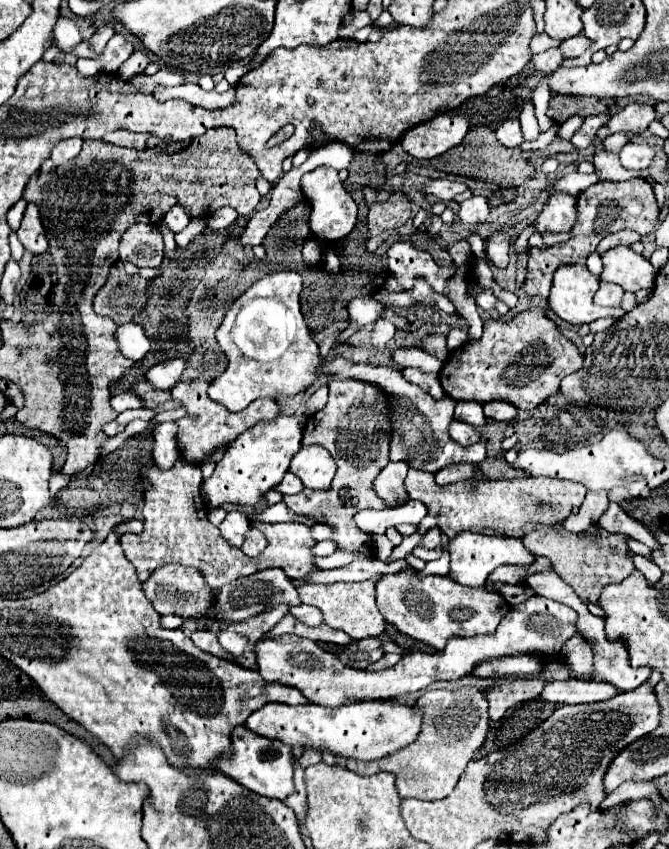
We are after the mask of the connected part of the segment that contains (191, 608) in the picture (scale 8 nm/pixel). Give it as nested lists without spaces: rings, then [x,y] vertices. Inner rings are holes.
[[[177,563],[159,567],[149,577],[149,581],[143,583],[143,591],[151,599],[155,611],[159,615],[179,615],[183,619],[189,619],[189,617],[201,619],[201,617],[209,615],[209,611],[215,605],[215,601],[209,595],[209,585],[205,585],[203,575],[193,567],[183,567],[183,565],[177,565]]]

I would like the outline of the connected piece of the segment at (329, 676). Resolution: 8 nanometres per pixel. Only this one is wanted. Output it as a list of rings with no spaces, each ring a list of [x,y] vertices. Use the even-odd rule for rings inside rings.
[[[533,595],[525,603],[511,609],[505,619],[499,623],[493,635],[477,635],[477,637],[453,637],[445,651],[437,653],[405,653],[401,661],[385,671],[361,671],[351,669],[339,661],[337,655],[315,649],[307,639],[295,635],[283,635],[277,639],[261,639],[255,645],[257,653],[257,669],[265,681],[279,681],[283,685],[291,685],[299,689],[311,703],[323,707],[337,707],[355,701],[371,701],[371,699],[389,699],[403,697],[407,693],[415,693],[419,689],[429,687],[437,681],[457,681],[471,673],[471,669],[495,657],[507,657],[515,653],[541,653],[555,655],[561,651],[563,643],[575,635],[577,613],[571,607],[549,601],[545,597]]]

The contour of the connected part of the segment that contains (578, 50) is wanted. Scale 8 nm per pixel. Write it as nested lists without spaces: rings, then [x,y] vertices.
[[[577,35],[577,37],[571,37],[571,39],[565,39],[559,49],[563,53],[563,59],[575,59],[579,55],[583,55],[583,51],[589,47],[589,39],[585,35]]]

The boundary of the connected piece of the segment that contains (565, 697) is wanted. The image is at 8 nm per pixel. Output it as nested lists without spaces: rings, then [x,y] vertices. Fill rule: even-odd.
[[[555,681],[547,683],[543,689],[543,699],[549,703],[563,703],[563,705],[579,705],[579,703],[597,703],[607,701],[617,695],[617,689],[609,683],[597,681]]]

